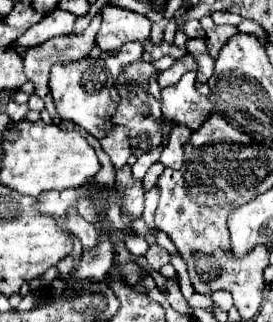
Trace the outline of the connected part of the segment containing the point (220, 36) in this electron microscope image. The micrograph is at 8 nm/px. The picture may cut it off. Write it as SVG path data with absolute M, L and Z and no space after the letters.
M210 16L202 18L200 22L202 22L202 28L206 30L206 38L204 40L206 40L208 52L210 52L212 58L216 58L218 52L220 52L220 48L226 44L226 40L232 34L236 34L238 30L236 30L236 26L218 26L218 24L214 24L214 20Z

